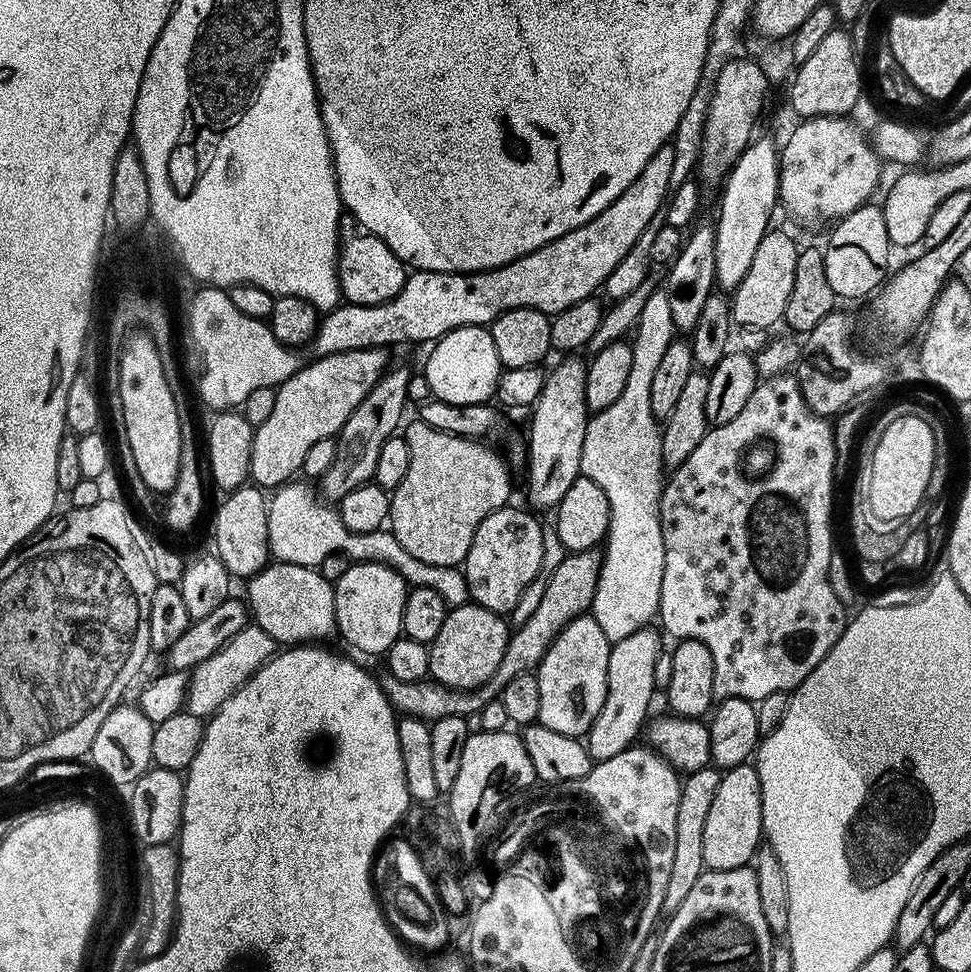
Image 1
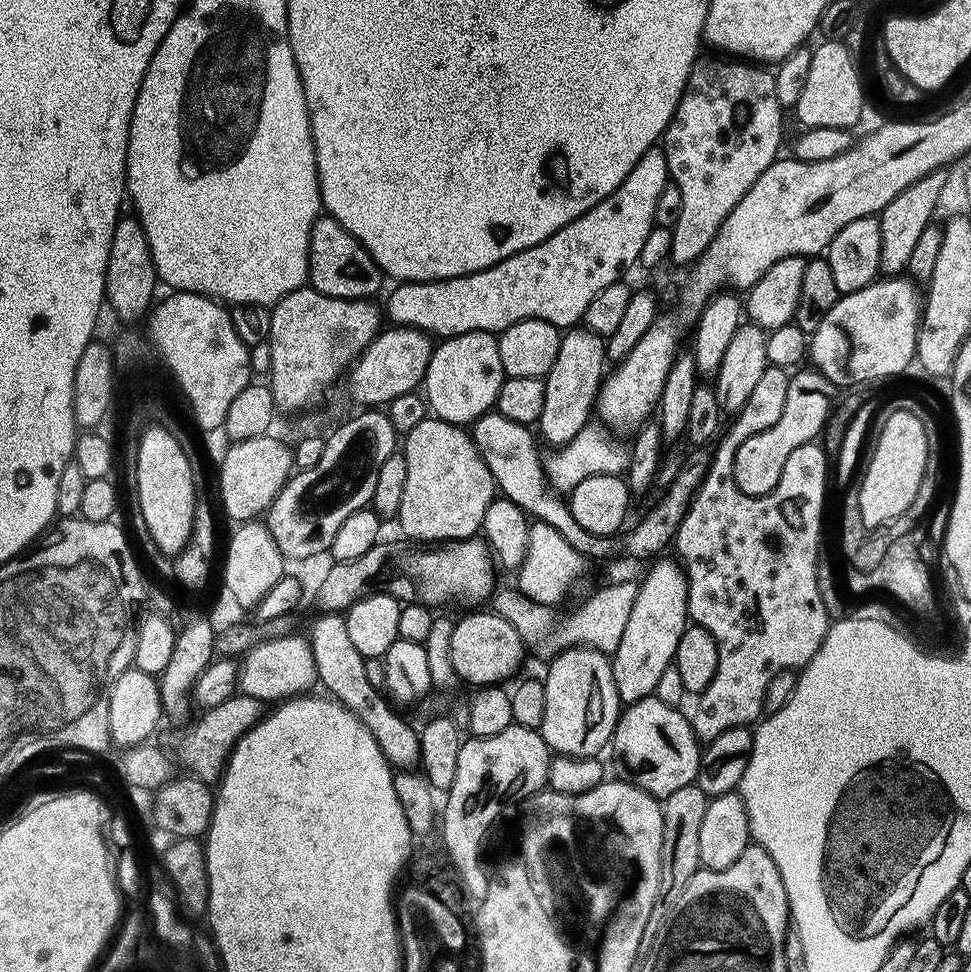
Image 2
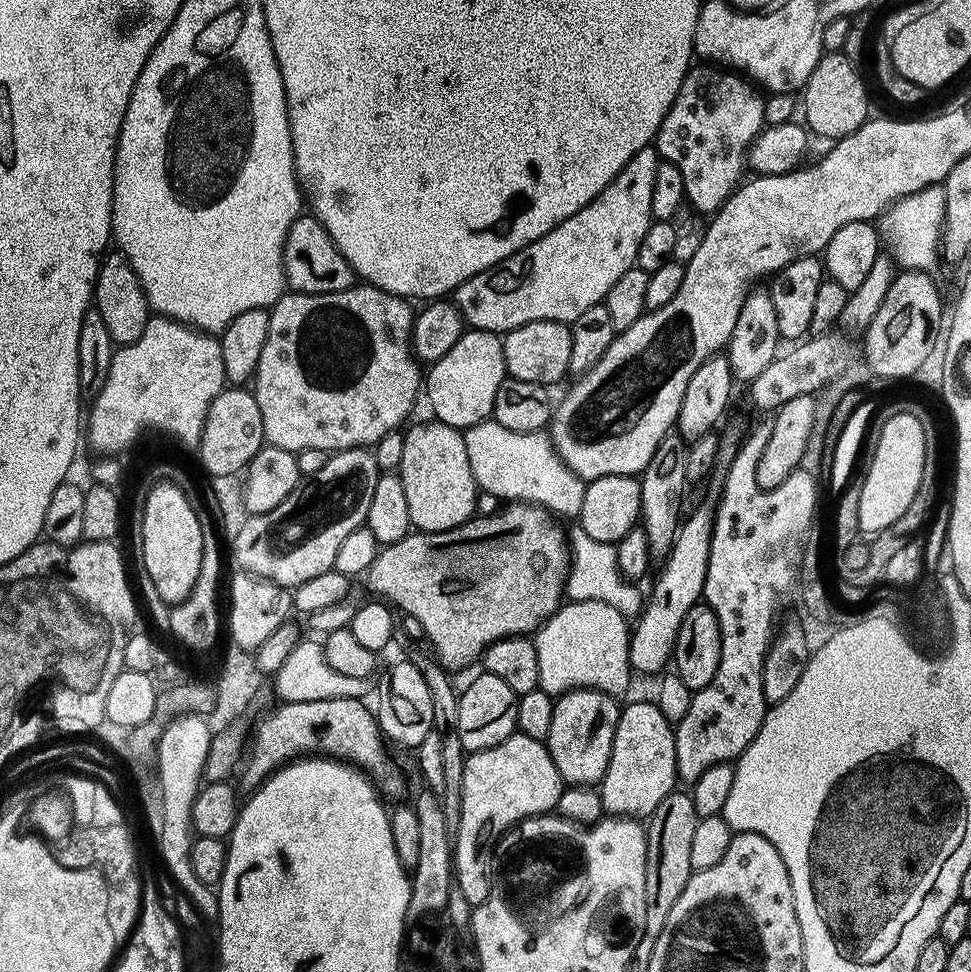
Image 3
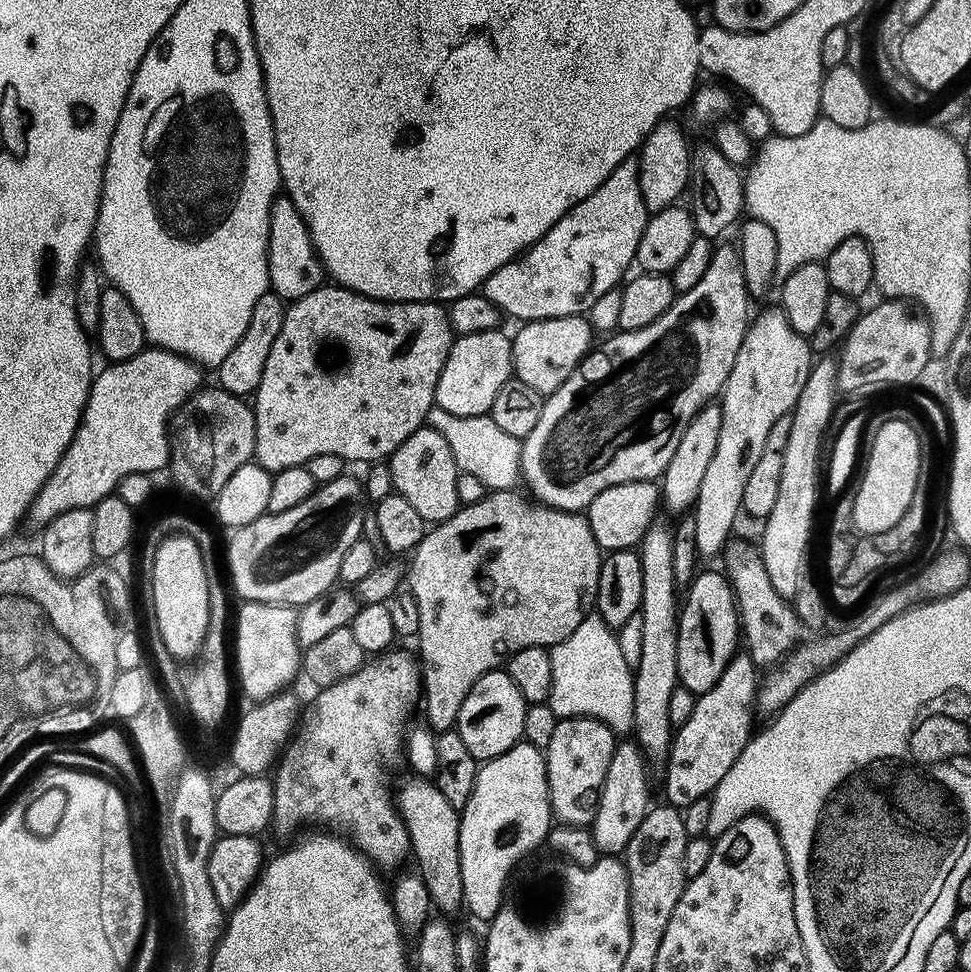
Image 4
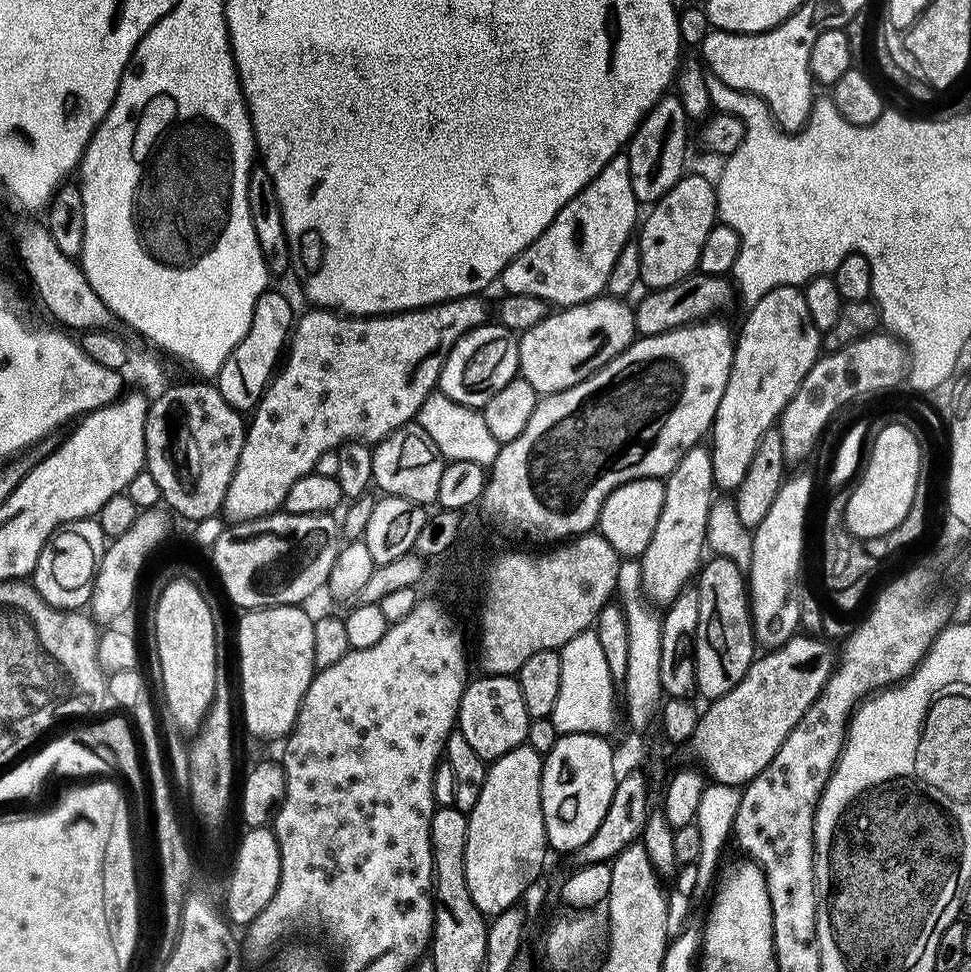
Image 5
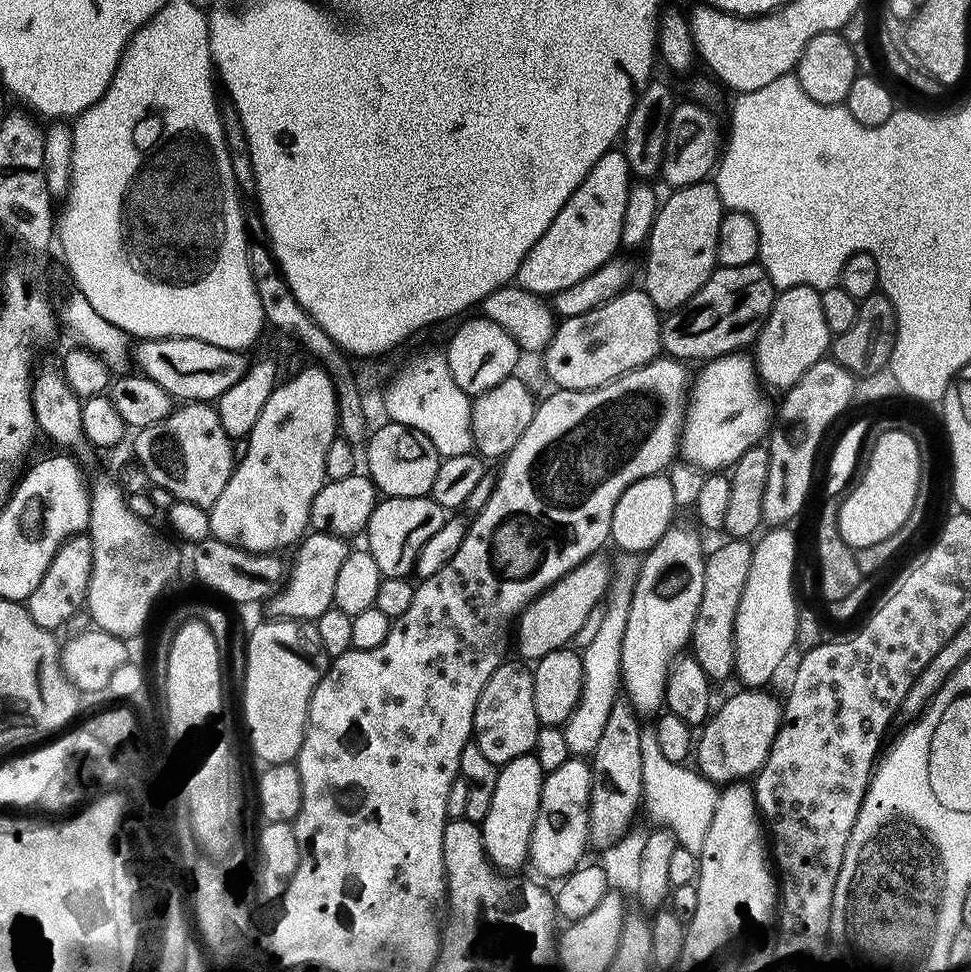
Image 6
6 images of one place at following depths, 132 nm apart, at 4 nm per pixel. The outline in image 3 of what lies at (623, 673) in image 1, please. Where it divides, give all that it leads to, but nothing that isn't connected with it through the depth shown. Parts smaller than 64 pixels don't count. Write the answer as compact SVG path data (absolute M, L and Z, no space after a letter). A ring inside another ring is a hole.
M710 503L704 504L692 517L685 519L676 530L676 541L666 554L668 560L660 577L652 584L652 593L648 592L643 603L643 611L634 620L628 642L628 662L633 673L663 673L669 667L676 651L678 630L682 618L696 604L701 603L706 586L706 570L710 562L710 538L714 508Z

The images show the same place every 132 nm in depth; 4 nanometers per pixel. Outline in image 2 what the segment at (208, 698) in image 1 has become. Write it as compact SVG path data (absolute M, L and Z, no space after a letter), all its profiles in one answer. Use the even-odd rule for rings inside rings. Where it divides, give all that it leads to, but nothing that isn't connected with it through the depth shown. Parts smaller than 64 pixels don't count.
M289 634L287 636L279 636L258 643L252 649L243 654L241 662L238 666L237 685L239 691L246 696L255 698L261 702L278 702L289 699L293 696L303 695L307 693L312 684L317 683L317 666L314 662L313 650L309 646L307 637L303 635Z

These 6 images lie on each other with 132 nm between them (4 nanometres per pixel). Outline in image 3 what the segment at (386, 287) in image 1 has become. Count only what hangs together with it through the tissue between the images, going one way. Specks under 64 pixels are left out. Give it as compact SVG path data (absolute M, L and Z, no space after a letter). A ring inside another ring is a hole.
M302 214L292 223L284 243L284 282L291 291L330 294L353 287L357 280L350 262L346 262L342 250L338 250L318 217Z

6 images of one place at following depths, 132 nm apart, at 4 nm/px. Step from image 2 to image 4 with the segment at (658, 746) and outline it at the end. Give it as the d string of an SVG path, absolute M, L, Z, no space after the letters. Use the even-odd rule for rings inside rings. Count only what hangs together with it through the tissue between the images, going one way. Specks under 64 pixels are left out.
M617 743L616 751L608 763L606 778L599 790L594 805L594 815L590 821L590 833L597 853L615 857L627 849L630 838L646 818L653 803L652 792L648 789L648 771L650 768L644 759L644 754L635 743Z

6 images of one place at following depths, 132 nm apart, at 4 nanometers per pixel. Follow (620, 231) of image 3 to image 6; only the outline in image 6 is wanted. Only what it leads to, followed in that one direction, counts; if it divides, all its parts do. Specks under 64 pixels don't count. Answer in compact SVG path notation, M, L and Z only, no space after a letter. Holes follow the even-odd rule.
M609 150L594 158L590 170L586 170L574 190L566 194L562 206L554 210L554 218L546 222L542 234L534 238L530 250L522 254L515 287L521 292L552 298L570 282L582 278L582 274L607 261L609 252L617 247L620 240L618 214L622 210L625 175L626 165L619 151Z

